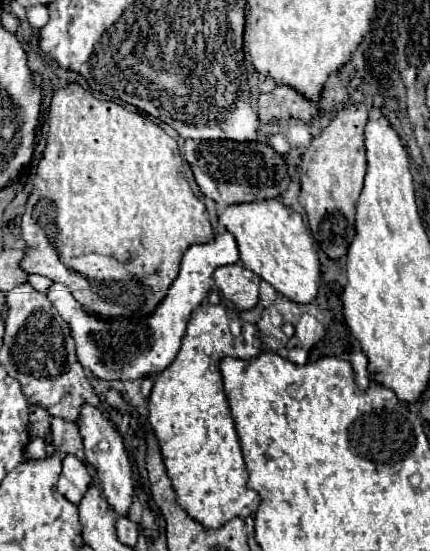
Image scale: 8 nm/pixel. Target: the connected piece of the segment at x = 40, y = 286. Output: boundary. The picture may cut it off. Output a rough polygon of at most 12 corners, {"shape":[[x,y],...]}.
{"shape":[[30,274],[28,282],[39,292],[46,294],[53,281],[47,277]]}

